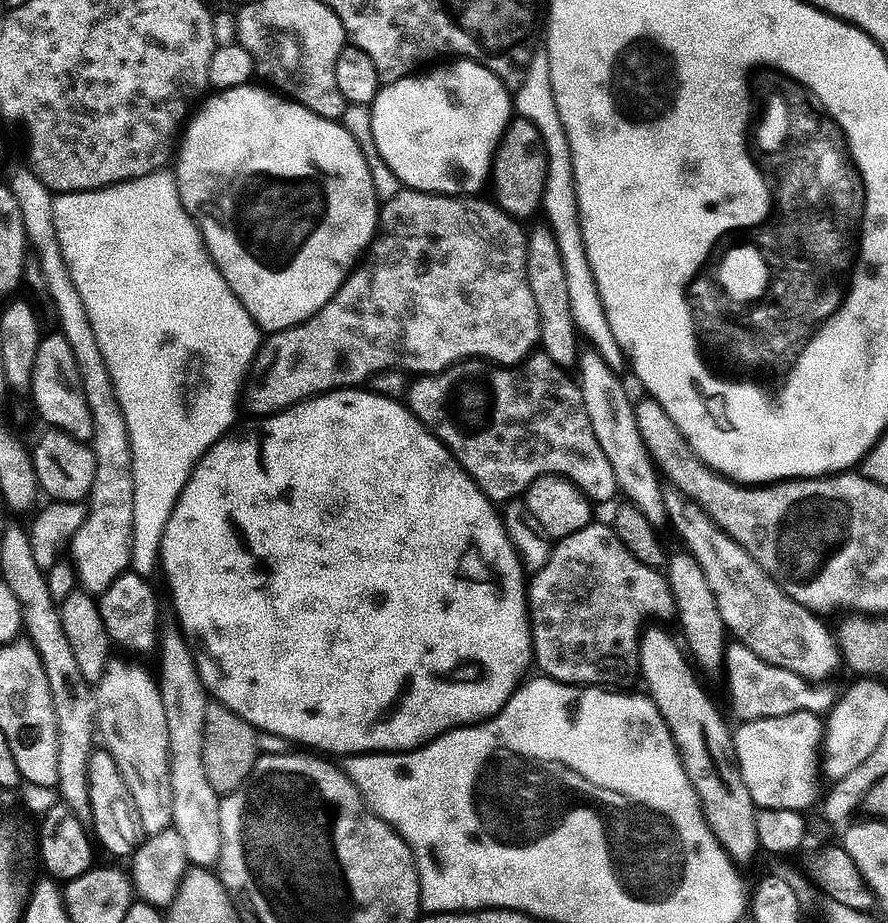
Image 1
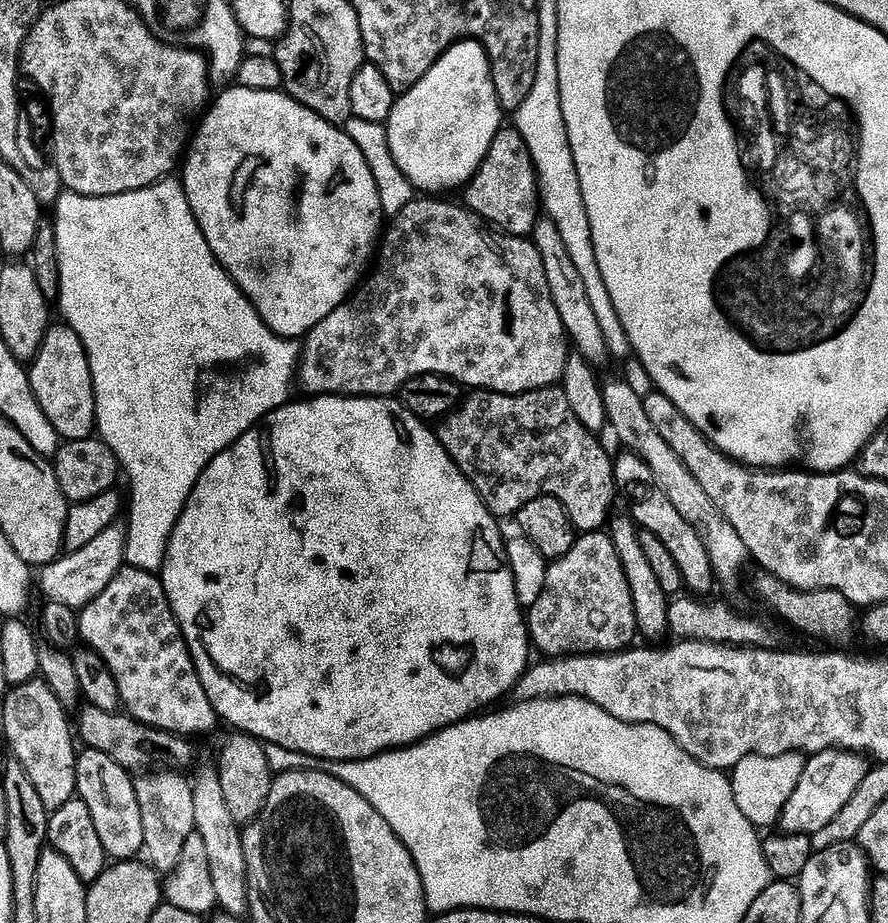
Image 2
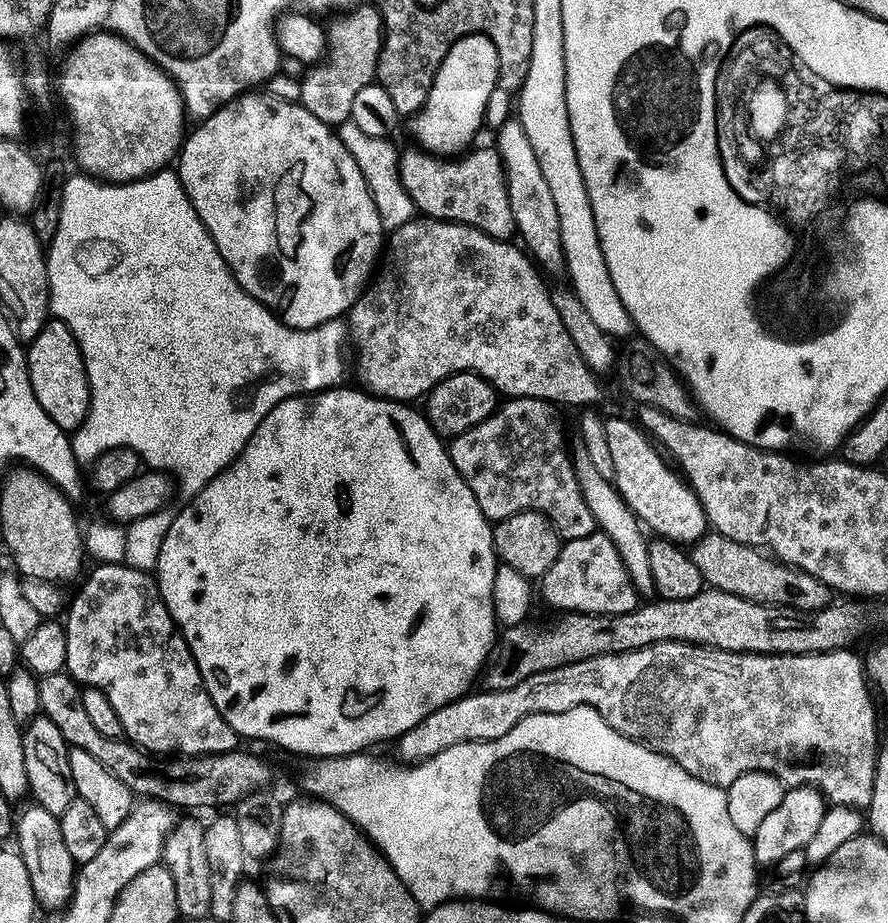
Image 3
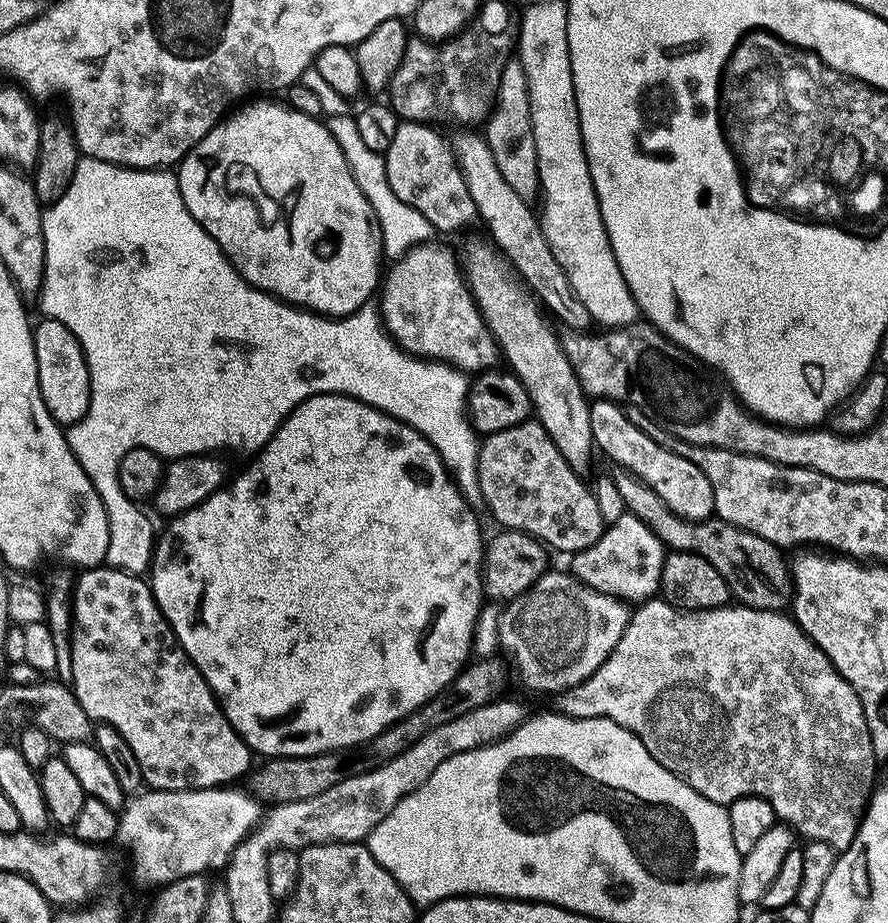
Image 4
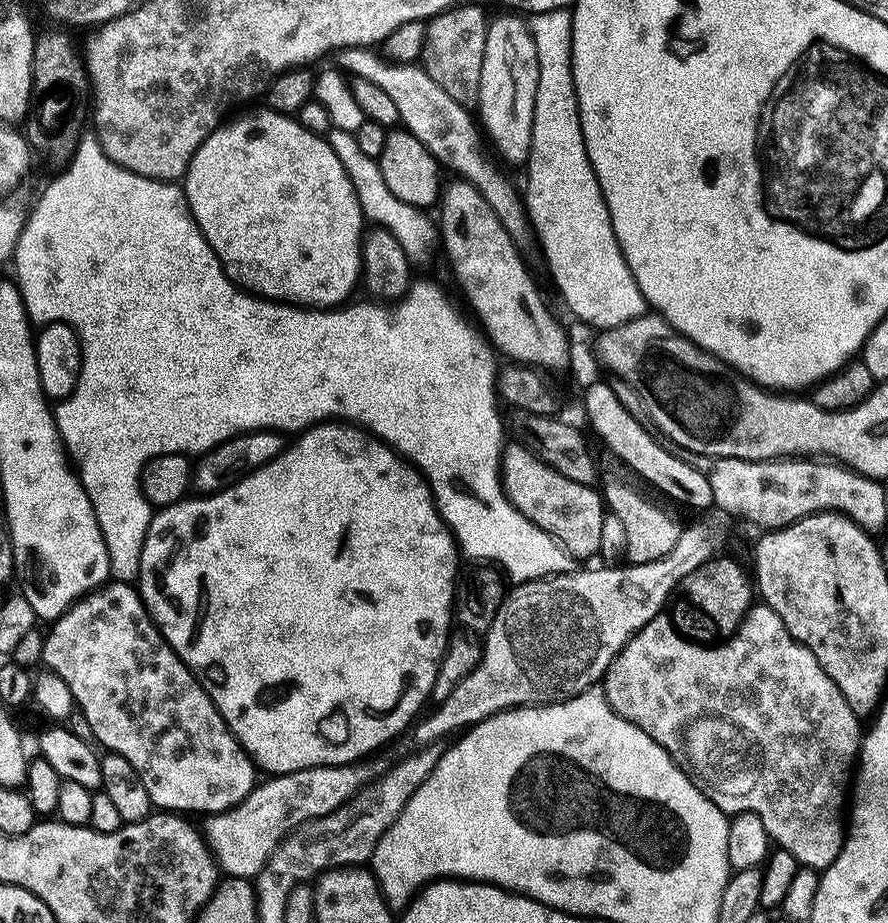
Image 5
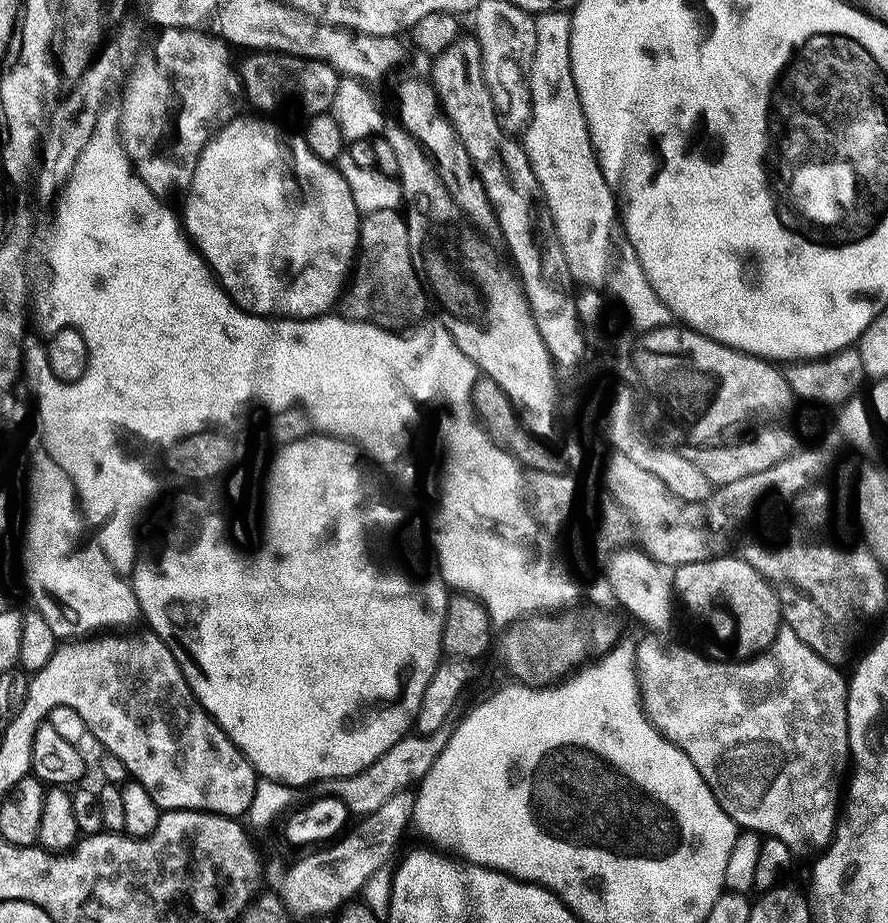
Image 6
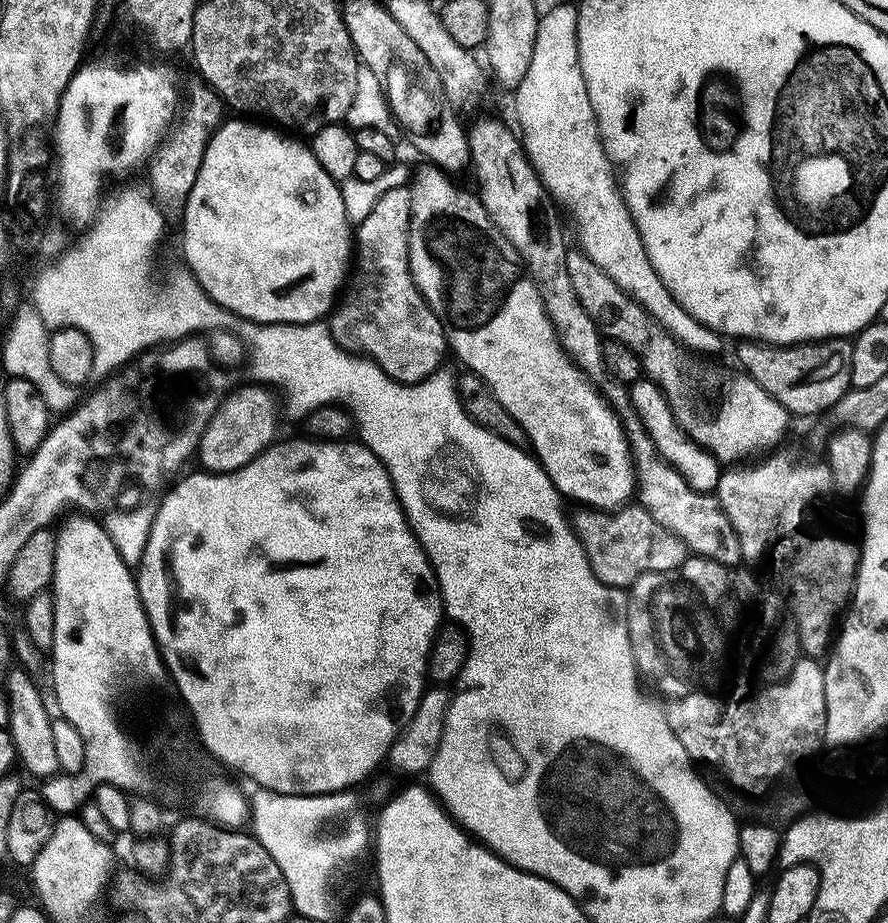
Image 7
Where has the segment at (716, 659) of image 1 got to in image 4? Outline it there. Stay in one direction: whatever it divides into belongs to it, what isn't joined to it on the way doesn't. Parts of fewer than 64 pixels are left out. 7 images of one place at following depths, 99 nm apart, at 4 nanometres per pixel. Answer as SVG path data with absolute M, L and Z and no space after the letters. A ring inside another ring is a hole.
M598 400L592 404L590 410L590 426L594 426L594 442L597 449L605 452L617 465L617 469L637 476L674 514L683 520L703 522L716 516L716 503L714 502L714 486L710 486L710 478L677 452L664 448L654 438L642 434L634 422L630 422L627 411L619 404L610 400Z

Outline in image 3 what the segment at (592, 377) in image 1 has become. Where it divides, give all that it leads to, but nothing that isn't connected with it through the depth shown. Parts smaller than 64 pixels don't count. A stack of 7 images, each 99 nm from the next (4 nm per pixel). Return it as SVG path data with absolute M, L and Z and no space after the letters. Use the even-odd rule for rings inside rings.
M518 118L508 120L506 126L499 128L497 136L500 137L494 144L504 163L504 173L508 176L510 204L514 210L519 239L524 239L523 247L545 273L553 272L563 277L568 263L562 246L562 218L558 218L558 205L554 203L554 194L542 174L542 166L538 166L534 146Z

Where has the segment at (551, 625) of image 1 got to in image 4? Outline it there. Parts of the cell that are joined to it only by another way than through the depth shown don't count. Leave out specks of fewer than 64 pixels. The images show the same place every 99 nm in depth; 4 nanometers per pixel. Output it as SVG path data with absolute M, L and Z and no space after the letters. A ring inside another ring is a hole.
M627 514L609 527L594 547L575 557L574 575L586 586L604 595L615 596L617 600L625 602L644 602L644 592L648 592L648 588L655 588L658 593L661 591L662 585L657 582L656 576L663 578L665 557L665 546L654 530L650 530L646 522Z

